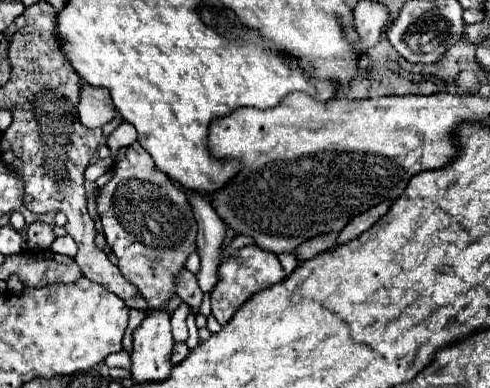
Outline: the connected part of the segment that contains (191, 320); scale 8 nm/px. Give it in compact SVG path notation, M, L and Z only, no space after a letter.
M188 316L186 324L188 327L188 338L185 343L189 349L193 349L199 343L198 328L195 323L195 316Z

